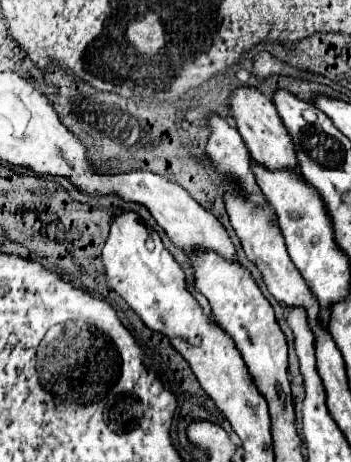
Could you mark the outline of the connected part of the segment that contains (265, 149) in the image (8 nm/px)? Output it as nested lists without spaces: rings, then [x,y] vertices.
[[[237,88],[237,90],[233,90],[233,96],[231,96],[231,112],[235,116],[237,130],[243,136],[243,140],[257,164],[261,164],[269,170],[287,168],[287,170],[299,172],[299,162],[297,162],[293,140],[289,136],[283,120],[279,118],[271,98],[263,96],[257,88]]]

